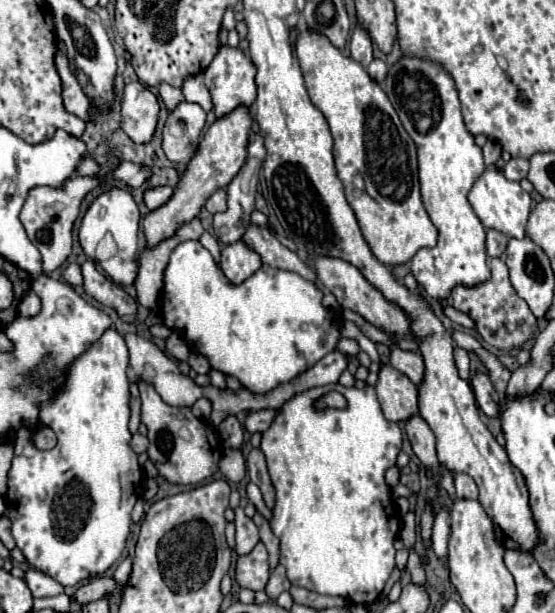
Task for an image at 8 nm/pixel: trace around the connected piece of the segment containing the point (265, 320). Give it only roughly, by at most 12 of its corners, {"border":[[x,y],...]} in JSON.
{"border":[[199,241],[159,309],[251,393],[335,349],[315,283],[265,265],[233,285]]}

